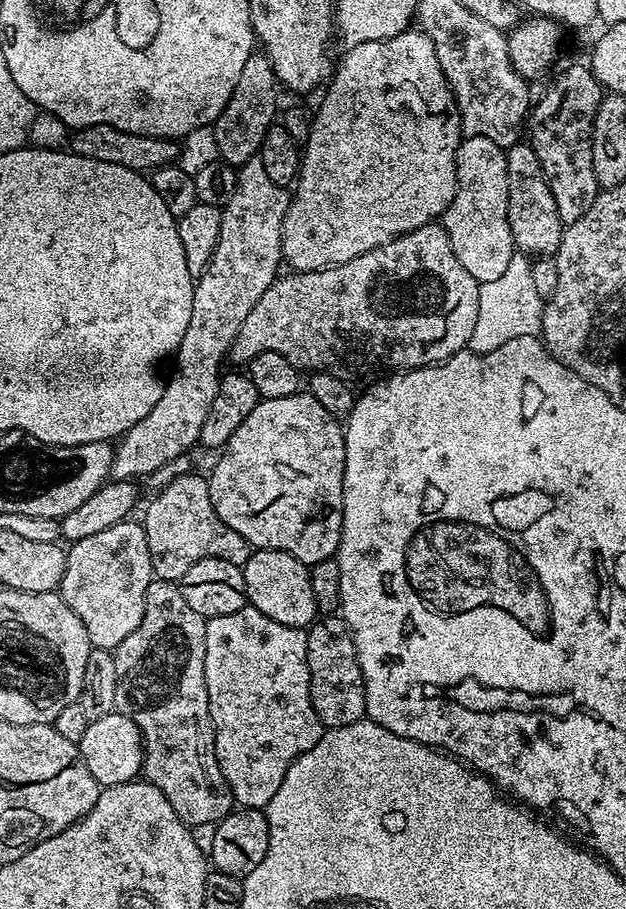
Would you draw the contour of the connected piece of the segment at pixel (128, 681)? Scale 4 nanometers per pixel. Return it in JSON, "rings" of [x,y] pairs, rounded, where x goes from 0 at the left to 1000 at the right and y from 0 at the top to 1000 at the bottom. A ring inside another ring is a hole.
{"rings":[[[244,636],[233,649],[233,667],[227,684],[208,702],[182,715],[188,737],[185,782],[208,790],[220,799],[230,814],[228,857],[252,865],[265,873],[265,882],[278,887],[284,900],[302,909],[316,905],[350,906],[372,892],[371,870],[348,843],[345,833],[345,803],[339,795],[332,760],[329,759],[329,689],[327,679],[318,678],[291,658],[286,641]]]}

